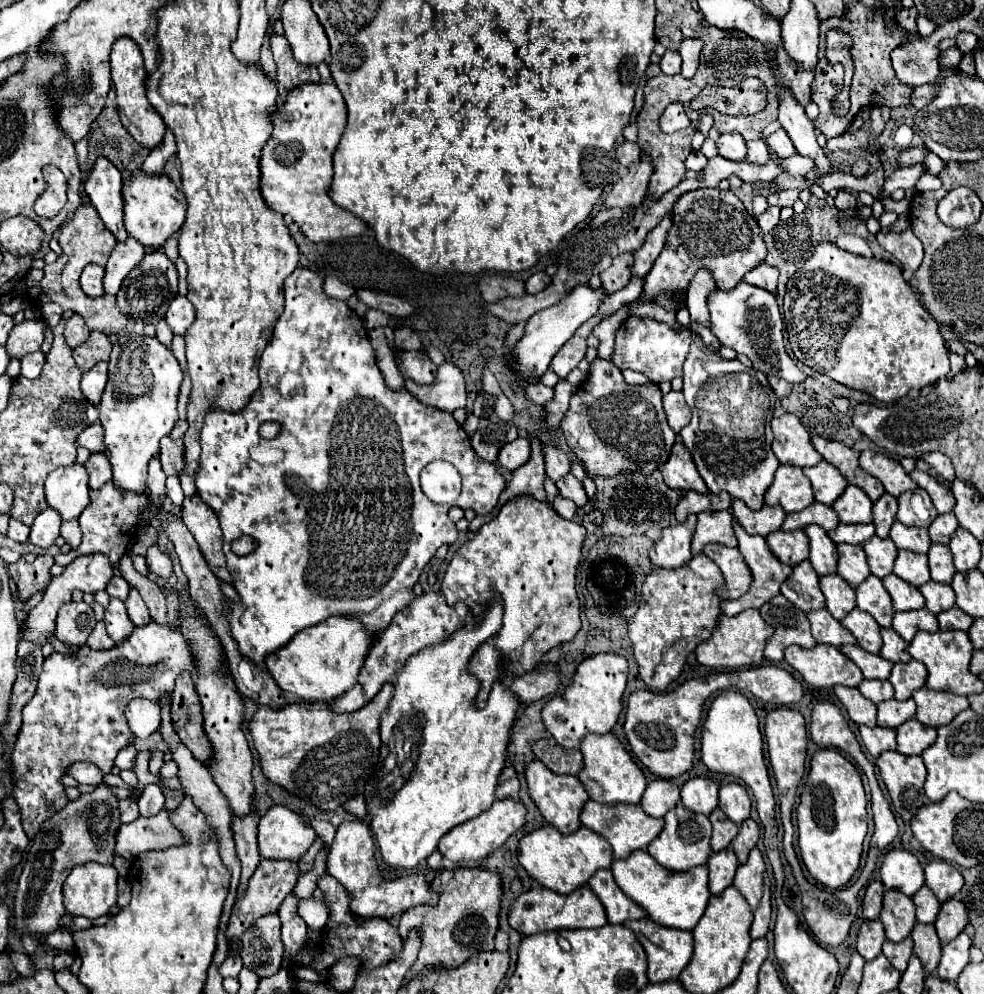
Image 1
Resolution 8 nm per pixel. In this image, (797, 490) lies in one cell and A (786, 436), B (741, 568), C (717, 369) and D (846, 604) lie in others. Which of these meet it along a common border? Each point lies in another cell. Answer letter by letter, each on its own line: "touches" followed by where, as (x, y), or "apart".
A: touches (792, 465)
B: apart
C: touches (770, 485)
D: apart

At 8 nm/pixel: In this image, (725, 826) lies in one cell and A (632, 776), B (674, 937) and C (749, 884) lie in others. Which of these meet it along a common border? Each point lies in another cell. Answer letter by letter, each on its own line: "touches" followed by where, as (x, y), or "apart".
A: apart
B: apart
C: apart

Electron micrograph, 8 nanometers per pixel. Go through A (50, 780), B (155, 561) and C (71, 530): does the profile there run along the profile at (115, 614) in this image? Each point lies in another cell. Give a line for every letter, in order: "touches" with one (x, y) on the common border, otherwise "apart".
A: touches (127, 636)
B: apart
C: apart

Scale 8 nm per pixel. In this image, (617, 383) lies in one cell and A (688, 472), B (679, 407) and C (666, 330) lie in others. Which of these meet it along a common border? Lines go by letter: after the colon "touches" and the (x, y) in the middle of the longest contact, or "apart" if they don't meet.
A: touches (669, 454)
B: touches (666, 417)
C: touches (615, 365)

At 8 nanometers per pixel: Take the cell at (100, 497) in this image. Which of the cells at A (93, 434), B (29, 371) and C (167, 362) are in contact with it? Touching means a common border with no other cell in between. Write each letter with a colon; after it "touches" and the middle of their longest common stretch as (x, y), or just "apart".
A: apart
B: apart
C: touches (127, 490)

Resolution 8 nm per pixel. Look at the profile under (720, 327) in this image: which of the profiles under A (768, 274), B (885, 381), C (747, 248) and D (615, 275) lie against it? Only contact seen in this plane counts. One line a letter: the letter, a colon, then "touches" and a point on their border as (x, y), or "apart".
A: touches (758, 287)
B: touches (783, 317)
C: touches (729, 289)
D: apart

